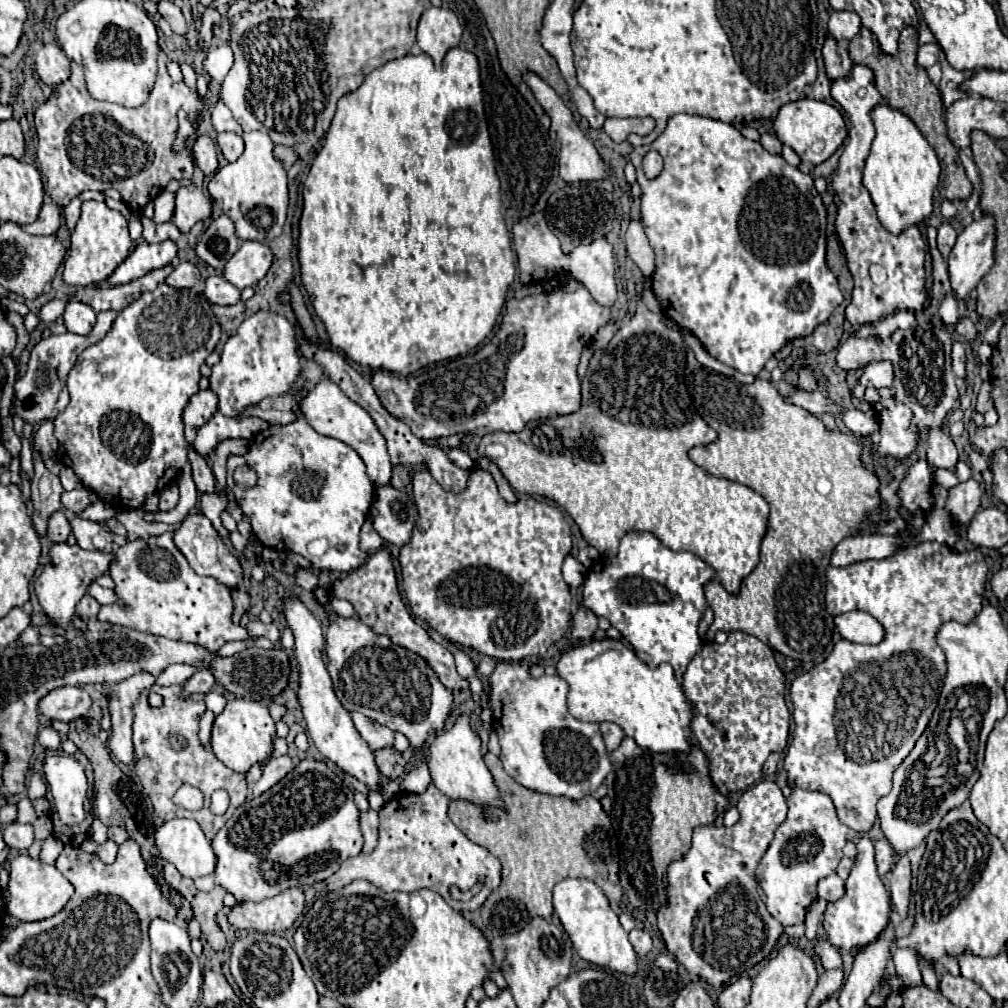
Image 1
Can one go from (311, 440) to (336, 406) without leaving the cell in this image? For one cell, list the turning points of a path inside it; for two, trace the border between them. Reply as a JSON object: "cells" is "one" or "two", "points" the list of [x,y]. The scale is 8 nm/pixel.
{"cells":"two","points":[[299,415],[304,416],[318,434],[331,436],[351,446],[364,461],[368,476],[376,487]]}

